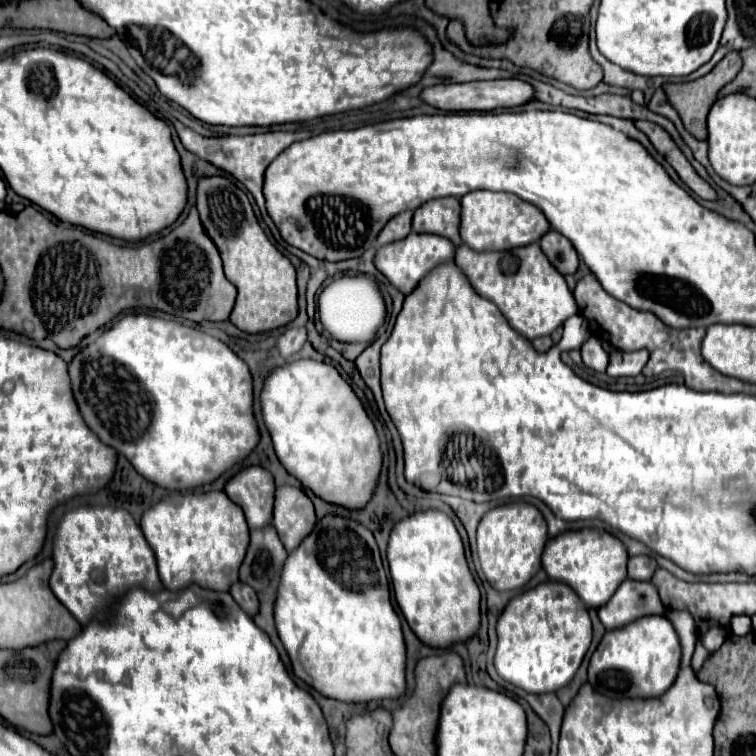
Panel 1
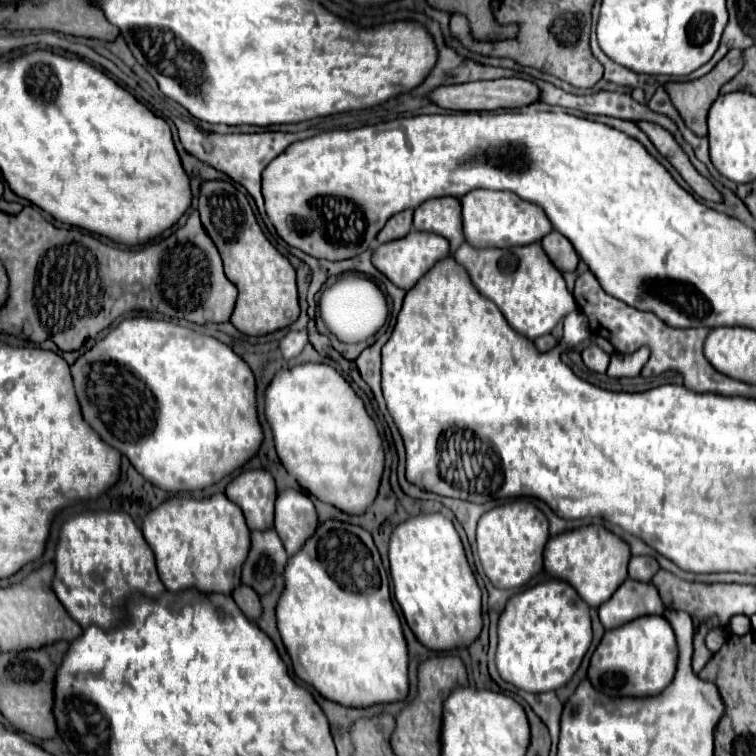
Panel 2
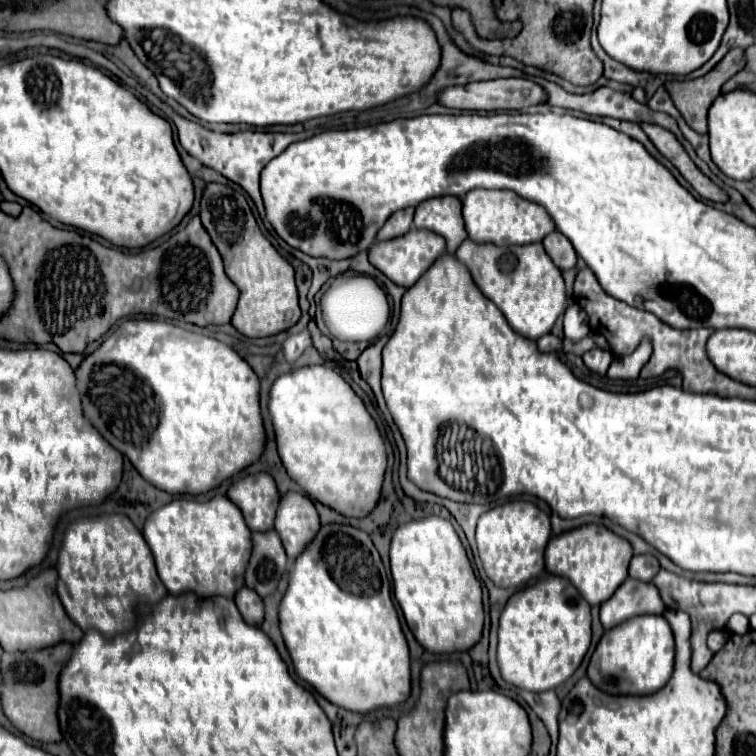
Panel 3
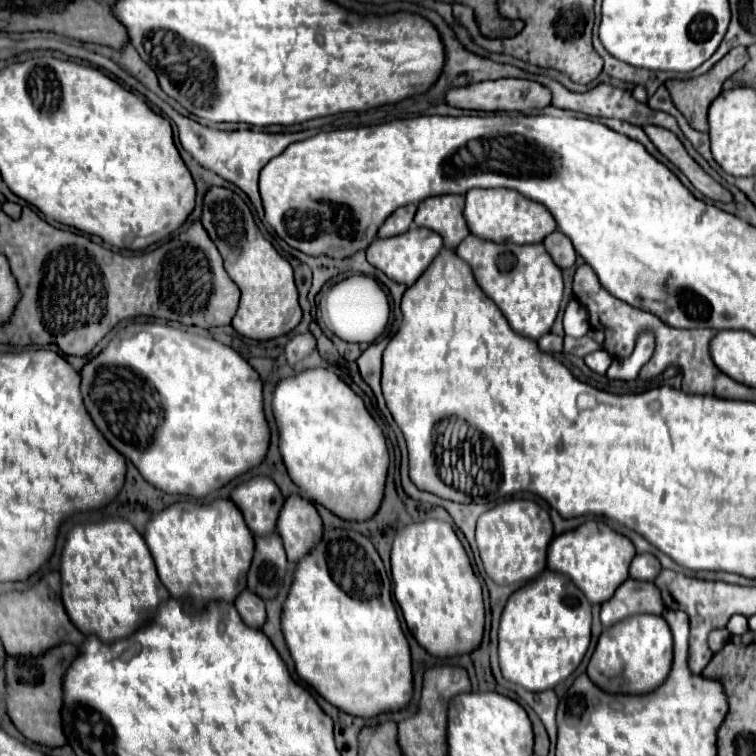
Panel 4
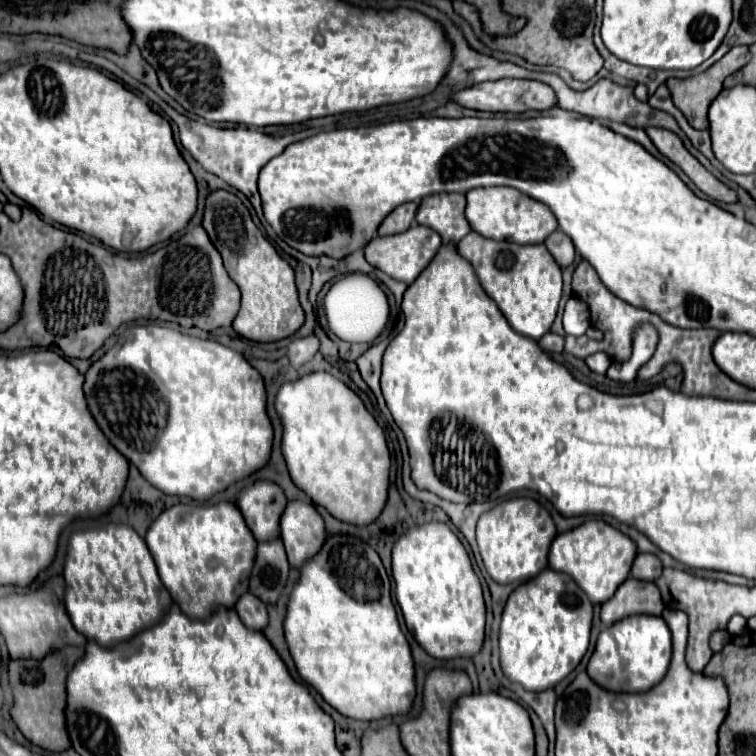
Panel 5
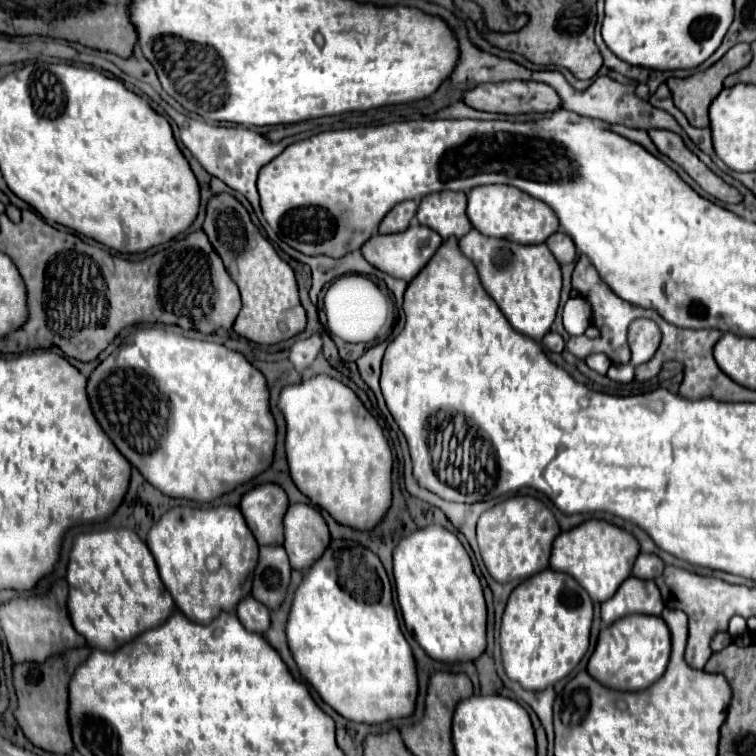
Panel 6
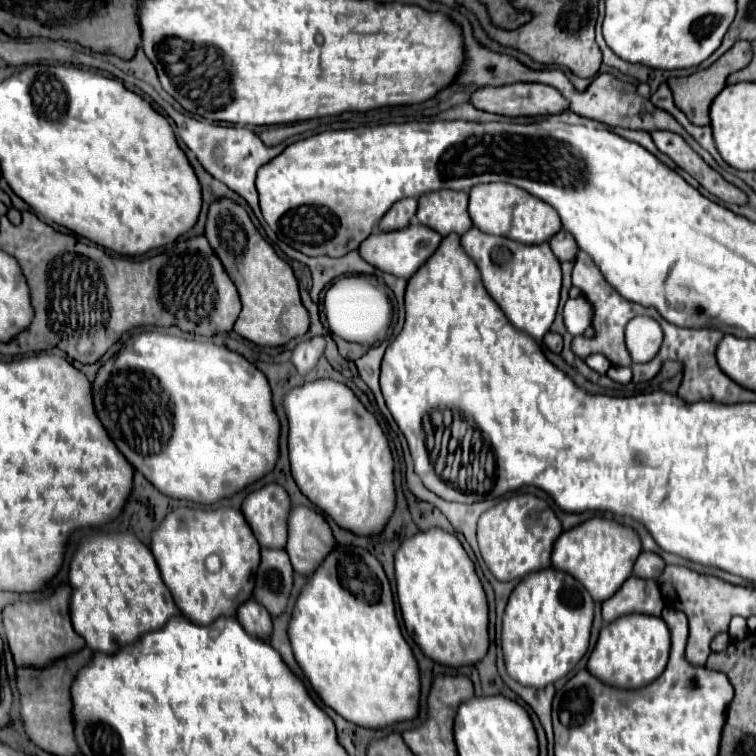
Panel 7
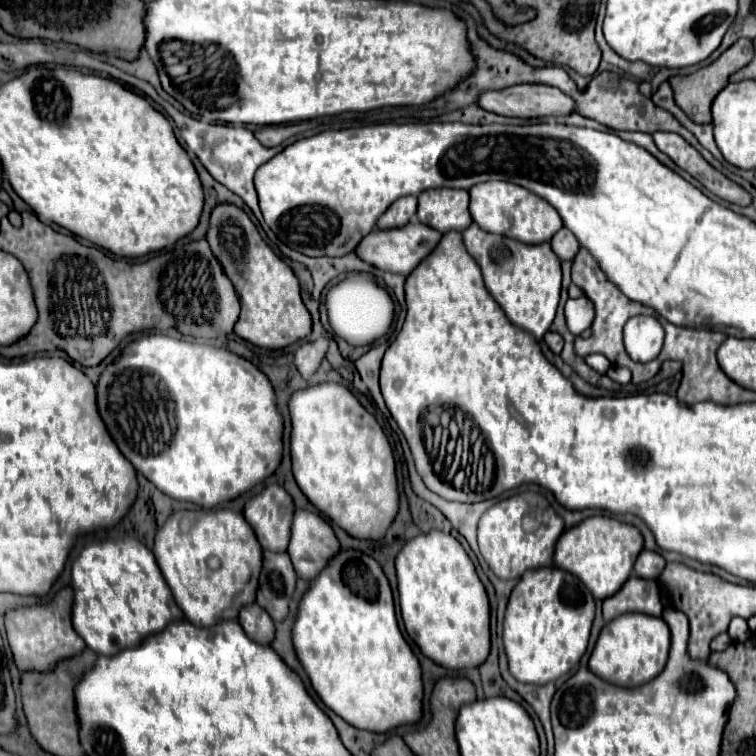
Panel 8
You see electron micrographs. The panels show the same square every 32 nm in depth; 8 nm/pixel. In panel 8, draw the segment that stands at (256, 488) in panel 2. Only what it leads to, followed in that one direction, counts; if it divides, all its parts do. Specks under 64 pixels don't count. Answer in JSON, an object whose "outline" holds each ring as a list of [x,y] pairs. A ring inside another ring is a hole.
{"outline":[[[278,484],[266,486],[246,502],[244,518],[252,526],[262,548],[272,552],[286,552],[288,520],[292,520],[292,508],[294,502],[290,494]]]}

